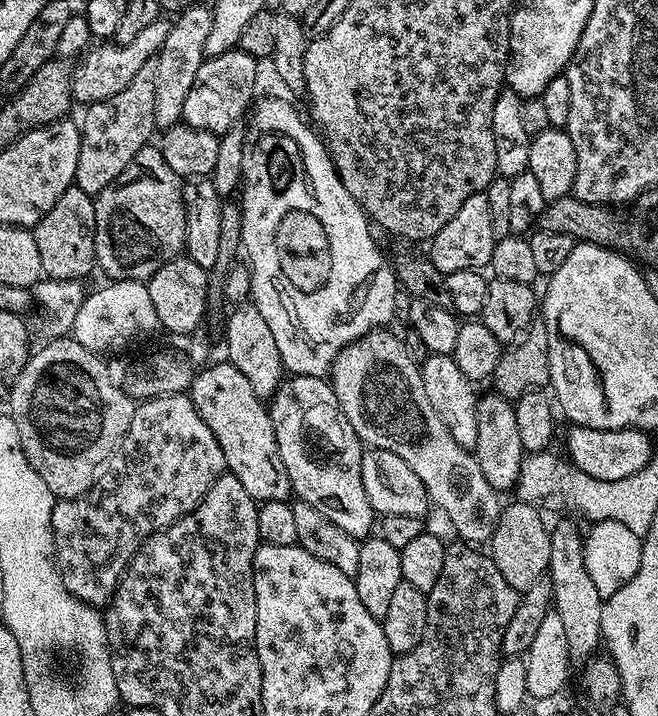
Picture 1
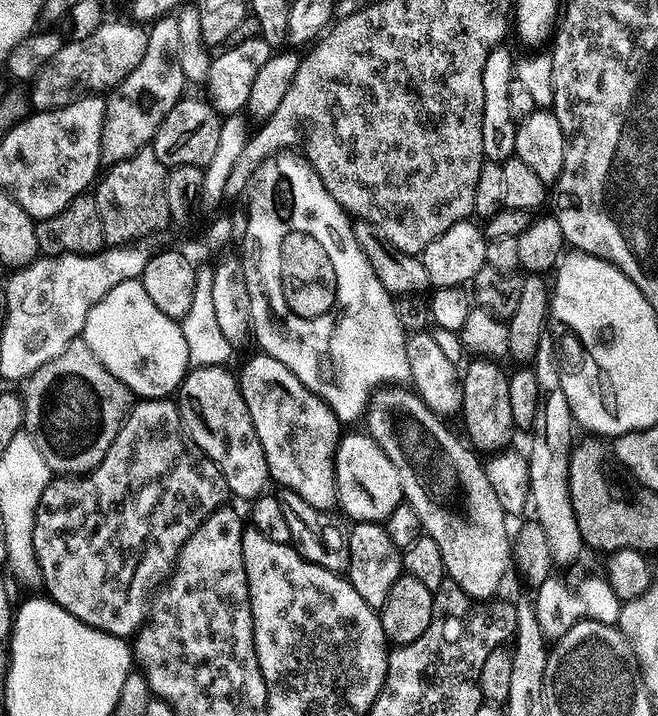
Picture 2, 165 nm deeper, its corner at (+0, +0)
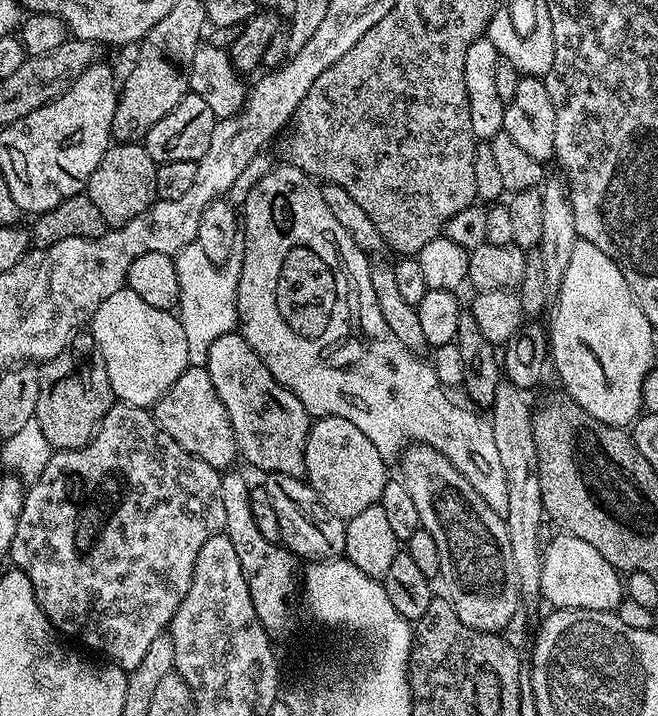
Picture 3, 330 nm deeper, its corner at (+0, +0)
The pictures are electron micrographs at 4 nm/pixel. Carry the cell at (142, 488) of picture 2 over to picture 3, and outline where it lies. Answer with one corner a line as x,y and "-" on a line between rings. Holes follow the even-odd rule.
123,402
113,403
112,409
105,414
103,422
93,434
92,439
80,448
65,448
53,451
46,462
46,470
40,472
38,479
31,481
24,494
22,514
16,520
14,542
10,560
17,568
21,568
30,578
36,601
48,616
52,627
68,636
77,636
88,648
101,652
101,657
130,673
142,662
150,642
158,638
171,625
174,614
186,598
190,590
190,582
194,574
194,562
198,558
198,550
210,537
224,532
226,509
222,507
221,469
202,462
194,453
183,448
170,434
166,434
158,426
155,415
148,408
139,408

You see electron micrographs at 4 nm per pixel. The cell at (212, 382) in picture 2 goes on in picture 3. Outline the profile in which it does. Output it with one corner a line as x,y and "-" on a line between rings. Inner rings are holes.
207,367
185,368
174,386
170,386
170,390
166,390
166,394
162,394
156,401
154,415
162,431
170,434
174,442
202,458
202,462
228,470
235,465
232,463
238,460
234,426
230,414
226,412
226,406
222,404
222,398
218,396
218,390
214,388
214,382
210,382

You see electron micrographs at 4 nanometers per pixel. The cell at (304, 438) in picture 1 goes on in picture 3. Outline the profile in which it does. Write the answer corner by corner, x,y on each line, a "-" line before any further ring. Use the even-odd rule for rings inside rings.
235,331
222,334
210,347
208,363
210,382
218,390
234,426
237,453
248,464
261,468
261,473
281,472
303,477
304,451
313,417
292,392
270,374
268,365
254,354
243,336

